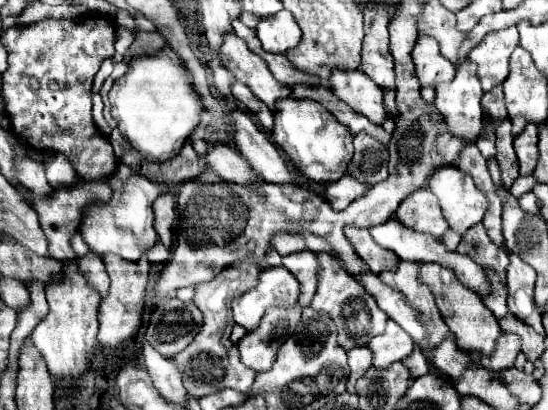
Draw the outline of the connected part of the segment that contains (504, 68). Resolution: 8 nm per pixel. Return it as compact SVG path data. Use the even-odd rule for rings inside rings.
M511 26L507 30L491 32L483 38L479 46L469 52L469 60L473 60L479 68L479 80L485 92L501 84L509 74L509 56L519 44L517 28Z

